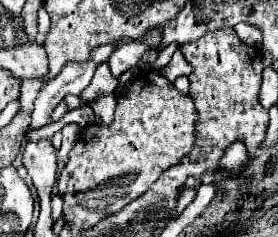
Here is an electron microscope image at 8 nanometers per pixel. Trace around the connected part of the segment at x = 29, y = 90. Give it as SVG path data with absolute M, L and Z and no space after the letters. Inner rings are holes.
M48 78L44 82L38 82L38 80L24 80L22 82L22 90L20 90L20 112L26 112L26 114L32 114L32 106L34 106L34 100L36 100L36 94L38 90L42 88L42 84L46 84Z

